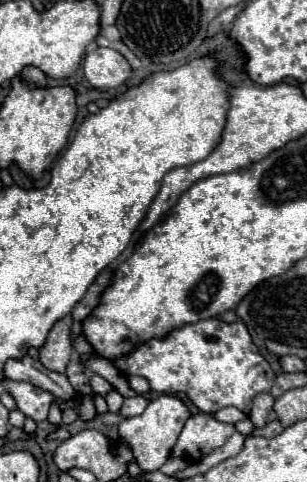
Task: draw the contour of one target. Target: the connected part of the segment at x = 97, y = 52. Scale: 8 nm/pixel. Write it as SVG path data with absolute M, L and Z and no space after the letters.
M97 47L89 51L83 61L83 71L95 89L115 89L131 75L127 59L109 47Z

